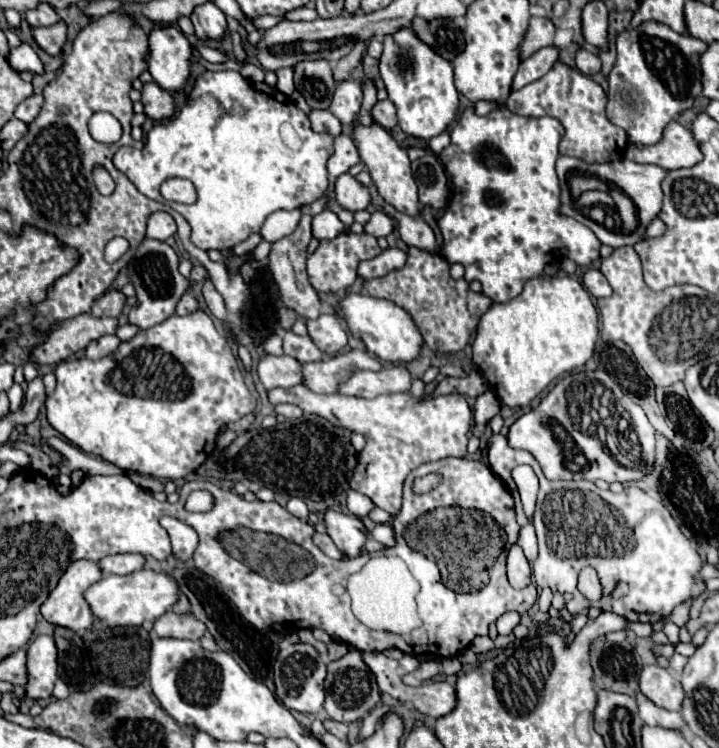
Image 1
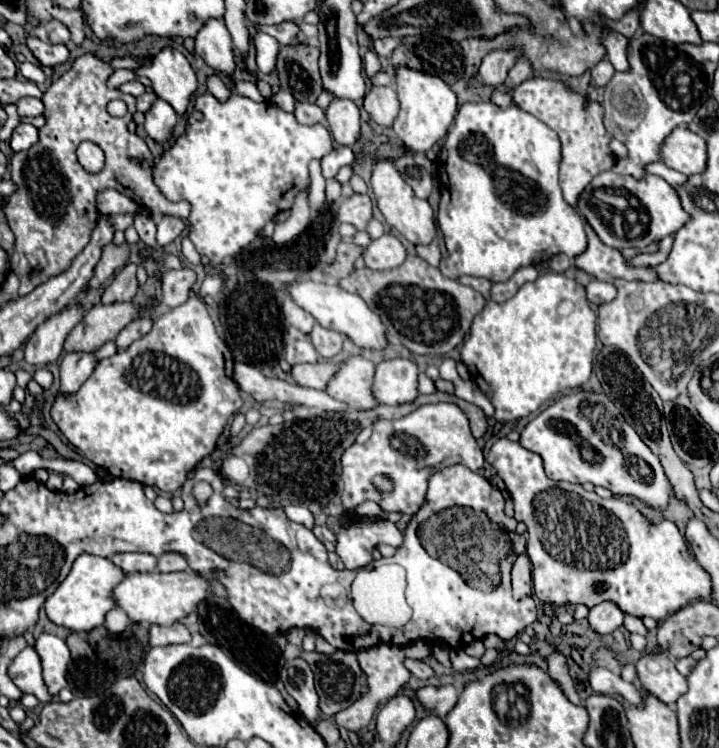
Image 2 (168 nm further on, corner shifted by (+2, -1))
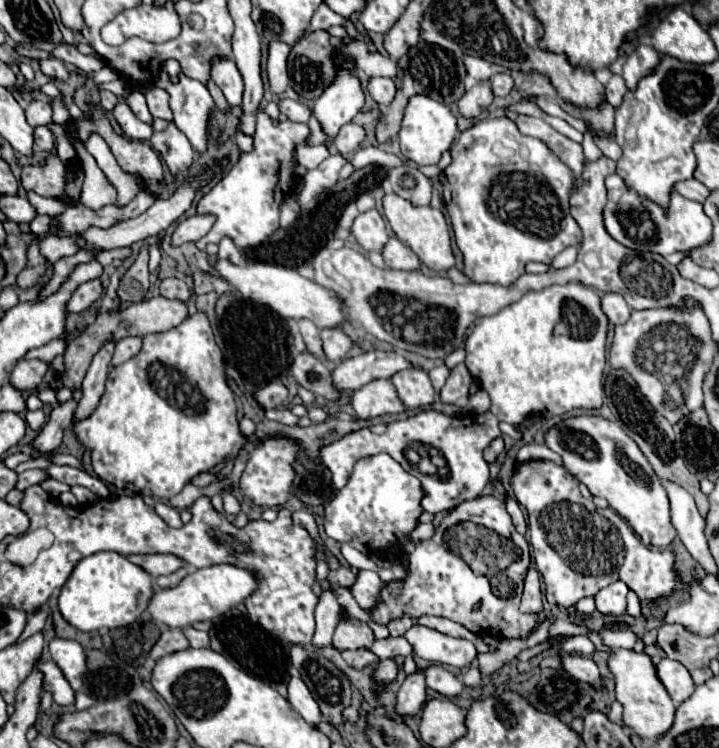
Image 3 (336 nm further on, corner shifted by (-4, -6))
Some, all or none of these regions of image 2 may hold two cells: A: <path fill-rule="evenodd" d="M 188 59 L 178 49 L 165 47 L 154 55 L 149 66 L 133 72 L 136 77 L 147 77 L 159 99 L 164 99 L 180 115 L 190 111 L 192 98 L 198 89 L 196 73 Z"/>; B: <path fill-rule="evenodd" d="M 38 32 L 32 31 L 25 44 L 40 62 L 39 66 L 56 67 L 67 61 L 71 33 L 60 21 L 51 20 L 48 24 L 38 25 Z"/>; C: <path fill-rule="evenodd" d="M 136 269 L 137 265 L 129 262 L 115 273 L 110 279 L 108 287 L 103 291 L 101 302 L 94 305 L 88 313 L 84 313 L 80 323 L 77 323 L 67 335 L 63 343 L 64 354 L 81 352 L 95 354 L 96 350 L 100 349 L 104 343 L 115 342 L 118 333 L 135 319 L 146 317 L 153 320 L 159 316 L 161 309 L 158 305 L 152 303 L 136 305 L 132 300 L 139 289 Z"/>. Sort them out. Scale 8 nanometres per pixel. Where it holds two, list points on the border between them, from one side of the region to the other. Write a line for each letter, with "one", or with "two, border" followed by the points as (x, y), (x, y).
A: one
B: two, border (30, 34), (48, 43), (69, 45)
C: two, border (132, 301), (116, 301), (101, 302)

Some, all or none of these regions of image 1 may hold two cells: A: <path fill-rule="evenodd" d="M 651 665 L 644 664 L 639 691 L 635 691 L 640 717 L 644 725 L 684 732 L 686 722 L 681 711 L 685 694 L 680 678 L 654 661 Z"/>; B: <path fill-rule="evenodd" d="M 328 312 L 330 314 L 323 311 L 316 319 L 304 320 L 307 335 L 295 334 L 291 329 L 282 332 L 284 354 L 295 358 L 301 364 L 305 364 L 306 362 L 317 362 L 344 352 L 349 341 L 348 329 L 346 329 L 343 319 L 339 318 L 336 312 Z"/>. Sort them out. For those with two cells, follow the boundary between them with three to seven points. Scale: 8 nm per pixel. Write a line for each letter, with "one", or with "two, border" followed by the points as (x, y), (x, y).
A: two, border (640, 690), (642, 694), (658, 706), (680, 712)
B: two, border (307, 334), (315, 345), (326, 356)

